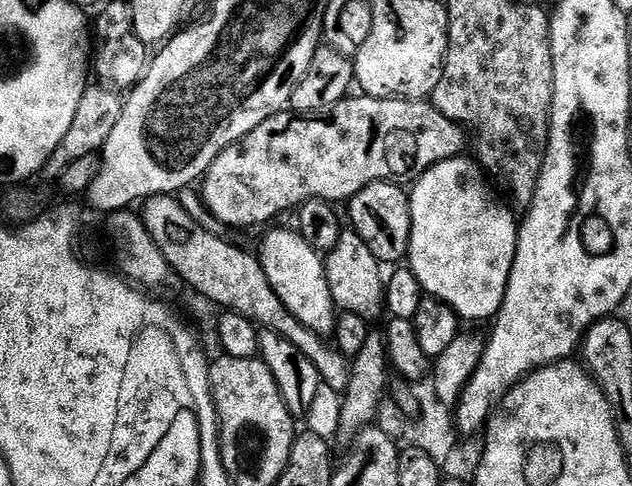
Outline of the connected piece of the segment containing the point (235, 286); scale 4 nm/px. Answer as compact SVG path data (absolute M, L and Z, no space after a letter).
M155 194L144 199L139 213L145 221L147 232L159 244L172 271L179 274L193 290L201 293L202 299L210 303L225 306L226 311L241 314L250 322L266 331L273 331L284 336L315 366L322 383L337 392L344 392L350 385L351 362L344 358L333 346L328 346L322 335L311 332L275 296L275 288L267 280L261 267L260 257L256 253L248 254L229 242L224 242L217 234L204 230L171 194Z

